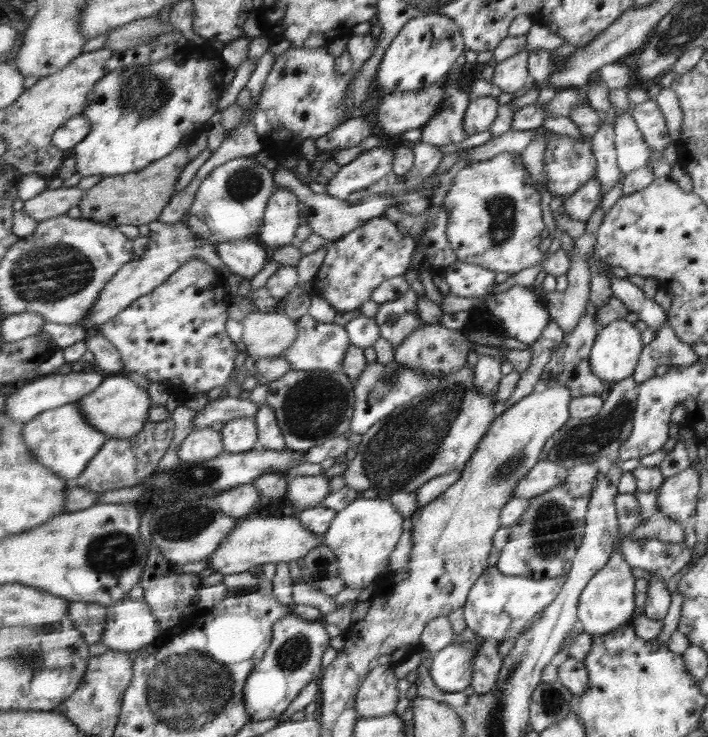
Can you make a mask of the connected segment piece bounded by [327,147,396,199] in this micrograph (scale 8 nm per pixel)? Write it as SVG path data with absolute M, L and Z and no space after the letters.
M374 147L362 151L356 159L341 166L327 184L328 196L346 199L350 193L365 191L393 170L396 148Z

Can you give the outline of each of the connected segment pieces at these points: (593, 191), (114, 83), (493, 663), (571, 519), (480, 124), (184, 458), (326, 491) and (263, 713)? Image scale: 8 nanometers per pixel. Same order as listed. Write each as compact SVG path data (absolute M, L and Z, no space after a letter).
M597 178L586 181L574 195L563 201L564 212L570 220L586 223L600 206L600 200L603 200L600 181Z
M172 55L145 67L133 66L106 73L89 94L89 102L84 112L94 123L94 128L84 142L80 142L71 150L72 155L76 156L77 172L84 177L94 175L113 177L136 173L152 165L154 161L168 157L174 148L192 142L200 132L206 130L204 124L218 110L216 100L220 98L226 68L228 66L218 56L216 58L212 56L210 60L206 58L200 60L192 56L180 60Z
M484 639L484 644L478 646L476 642L476 656L474 656L474 675L473 682L470 684L474 688L476 694L488 694L496 682L499 680L501 656L498 652L499 642L494 639Z
M594 463L576 466L567 470L567 477L560 485L529 498L526 512L510 527L508 541L500 549L495 564L498 570L506 576L538 580L568 575L573 558L584 543L585 522L597 476L599 470Z
M492 95L480 96L470 103L465 116L465 131L469 135L489 130L490 125L497 120L500 106Z
M207 427L193 431L182 444L178 444L177 452L181 462L203 462L223 454L222 446L221 432Z
M323 473L316 476L288 477L288 488L284 497L292 502L294 507L303 510L321 506L322 500L331 493L329 479Z
M290 614L282 618L276 625L272 626L272 640L266 650L266 654L260 662L254 666L252 672L246 679L246 712L250 714L252 721L262 721L267 718L278 718L290 706L290 702L298 696L302 688L306 688L310 682L314 682L320 676L322 670L322 654L328 648L328 634L320 620L300 618L296 614Z

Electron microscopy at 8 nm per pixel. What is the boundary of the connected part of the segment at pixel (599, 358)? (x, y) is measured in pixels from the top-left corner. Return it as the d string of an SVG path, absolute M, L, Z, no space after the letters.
M614 320L600 329L590 352L590 369L611 387L632 377L644 348L640 330L627 320Z

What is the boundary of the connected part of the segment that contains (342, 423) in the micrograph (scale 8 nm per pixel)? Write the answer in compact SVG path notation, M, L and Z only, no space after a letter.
M293 370L268 384L266 402L276 414L276 421L284 434L285 449L306 452L312 446L349 430L355 408L354 388L353 381L342 370Z

